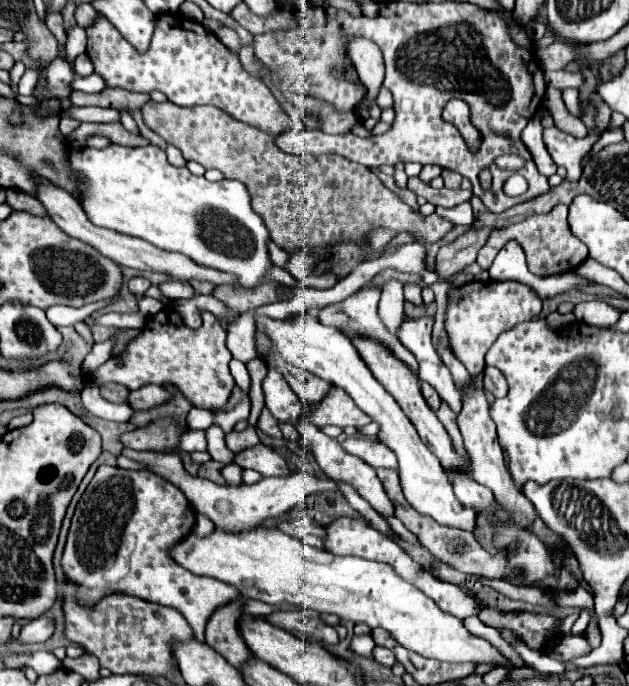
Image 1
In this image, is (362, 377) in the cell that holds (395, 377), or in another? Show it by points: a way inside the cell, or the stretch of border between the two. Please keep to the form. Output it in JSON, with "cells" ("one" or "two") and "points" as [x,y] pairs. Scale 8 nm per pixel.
{"cells":"two","points":[[358,350],[362,360],[366,362],[368,368],[372,371],[374,378],[380,381],[380,384],[384,386],[400,405]]}

